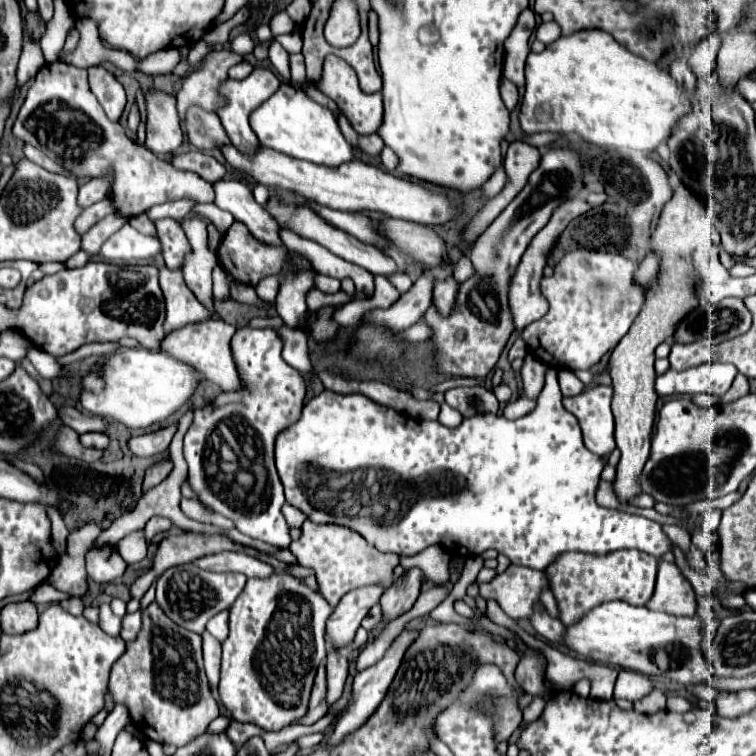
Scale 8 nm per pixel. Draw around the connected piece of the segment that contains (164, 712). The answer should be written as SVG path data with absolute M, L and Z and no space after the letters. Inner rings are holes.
M156 602L144 610L138 638L128 642L126 652L112 666L110 696L114 702L128 706L140 736L176 748L188 746L204 734L208 724L220 714L204 674L202 636L174 624Z

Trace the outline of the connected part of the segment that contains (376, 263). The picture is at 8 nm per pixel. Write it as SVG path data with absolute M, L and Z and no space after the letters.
M270 196L266 210L278 220L280 226L282 226L282 222L286 222L286 226L290 226L292 232L296 232L296 234L300 234L300 236L306 236L306 238L310 238L310 240L322 244L324 248L328 248L328 250L334 252L336 256L340 256L340 258L344 258L344 260L348 260L348 262L352 262L352 264L358 264L358 266L366 268L366 270L372 272L374 276L380 274L380 276L386 276L386 278L388 278L388 276L394 276L394 274L404 272L404 270L402 270L388 254L384 254L380 248L374 248L374 246L370 246L370 244L364 244L364 242L360 242L358 238L346 234L344 230L338 230L338 228L330 226L326 220L322 220L318 214L310 212L310 208L306 208L306 206L298 206L298 208L282 206L274 196Z

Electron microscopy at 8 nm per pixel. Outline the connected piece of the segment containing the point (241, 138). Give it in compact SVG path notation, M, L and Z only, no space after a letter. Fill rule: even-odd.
M254 68L254 72L252 72L248 78L244 78L244 80L226 80L226 84L222 86L222 92L224 92L224 96L228 98L228 102L226 102L224 110L218 110L218 116L220 116L220 120L222 120L222 126L224 126L226 134L228 134L230 140L232 140L232 146L236 146L242 154L248 154L248 156L250 156L250 154L258 152L258 148L262 146L260 140L256 138L254 130L250 128L248 118L250 118L250 114L252 114L262 102L266 102L270 96L274 96L274 94L278 92L280 84L282 84L282 82L278 80L278 76L276 76L274 72L270 72L270 70L266 70L266 68Z

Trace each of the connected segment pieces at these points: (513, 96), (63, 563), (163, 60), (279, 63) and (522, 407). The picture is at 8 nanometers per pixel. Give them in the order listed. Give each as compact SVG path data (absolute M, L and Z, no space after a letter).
M502 78L500 82L500 94L502 94L502 100L506 106L516 106L518 102L518 90L516 90L516 84L512 84L508 78Z
M88 524L80 528L78 532L72 532L68 536L68 548L66 554L58 560L58 566L52 570L50 584L66 592L72 598L82 598L88 592L88 576L84 568L84 554L100 534L96 524Z
M166 48L150 54L148 58L140 60L136 66L140 72L146 74L170 74L174 66L180 62L180 54L176 48Z
M270 42L268 46L268 60L274 66L274 70L284 78L290 80L290 68L288 68L288 52L278 44L278 42Z
M520 396L518 400L508 402L508 406L504 408L504 416L506 416L506 418L520 418L520 416L526 416L528 412L532 412L534 408L536 408L536 400L532 402L530 398Z

